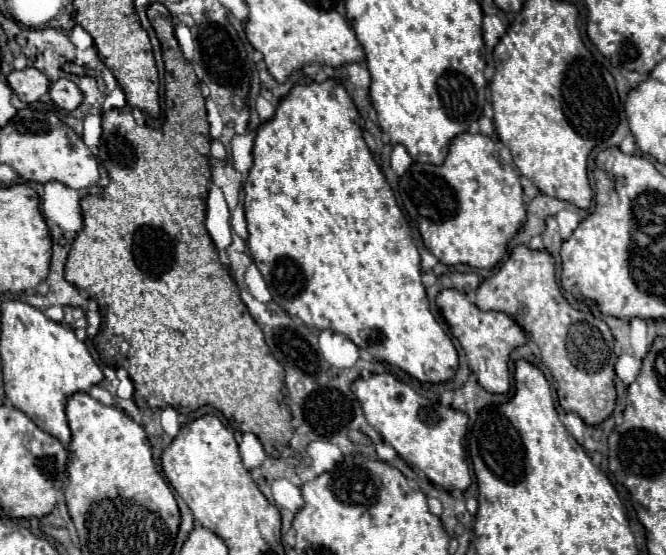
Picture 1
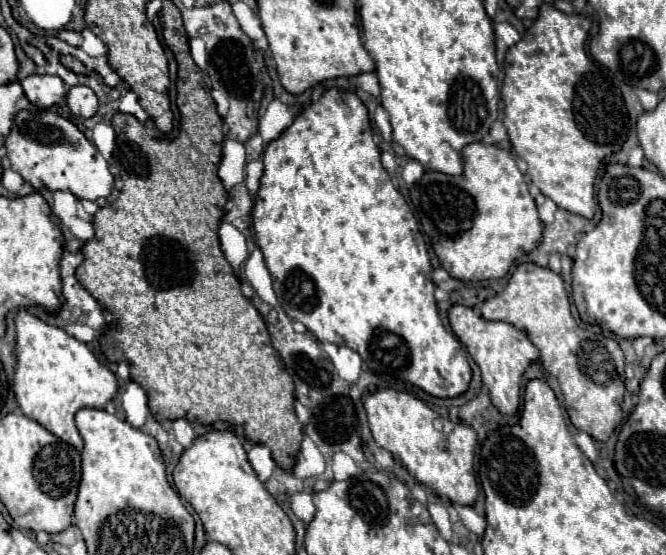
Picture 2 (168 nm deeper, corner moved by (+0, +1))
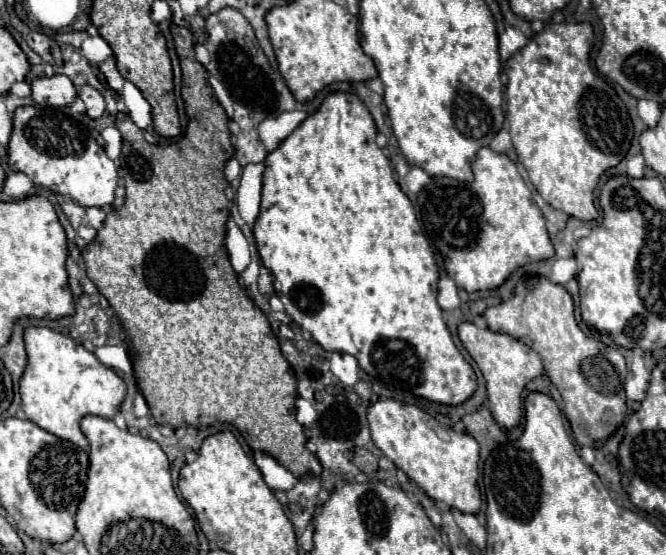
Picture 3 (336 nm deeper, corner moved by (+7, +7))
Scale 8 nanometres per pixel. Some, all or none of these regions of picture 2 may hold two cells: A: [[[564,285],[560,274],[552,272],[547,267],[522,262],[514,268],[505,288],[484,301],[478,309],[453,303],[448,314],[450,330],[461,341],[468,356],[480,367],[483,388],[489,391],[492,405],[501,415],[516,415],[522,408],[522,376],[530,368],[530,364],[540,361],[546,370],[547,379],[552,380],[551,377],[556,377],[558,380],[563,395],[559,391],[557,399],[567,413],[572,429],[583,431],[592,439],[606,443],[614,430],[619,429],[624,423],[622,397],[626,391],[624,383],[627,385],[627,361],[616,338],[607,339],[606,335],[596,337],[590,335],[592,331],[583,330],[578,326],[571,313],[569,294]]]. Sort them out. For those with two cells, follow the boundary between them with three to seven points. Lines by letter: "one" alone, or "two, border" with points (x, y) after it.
A: two, border (478, 309), (487, 320), (502, 320), (509, 322), (519, 329), (537, 348), (540, 360)

